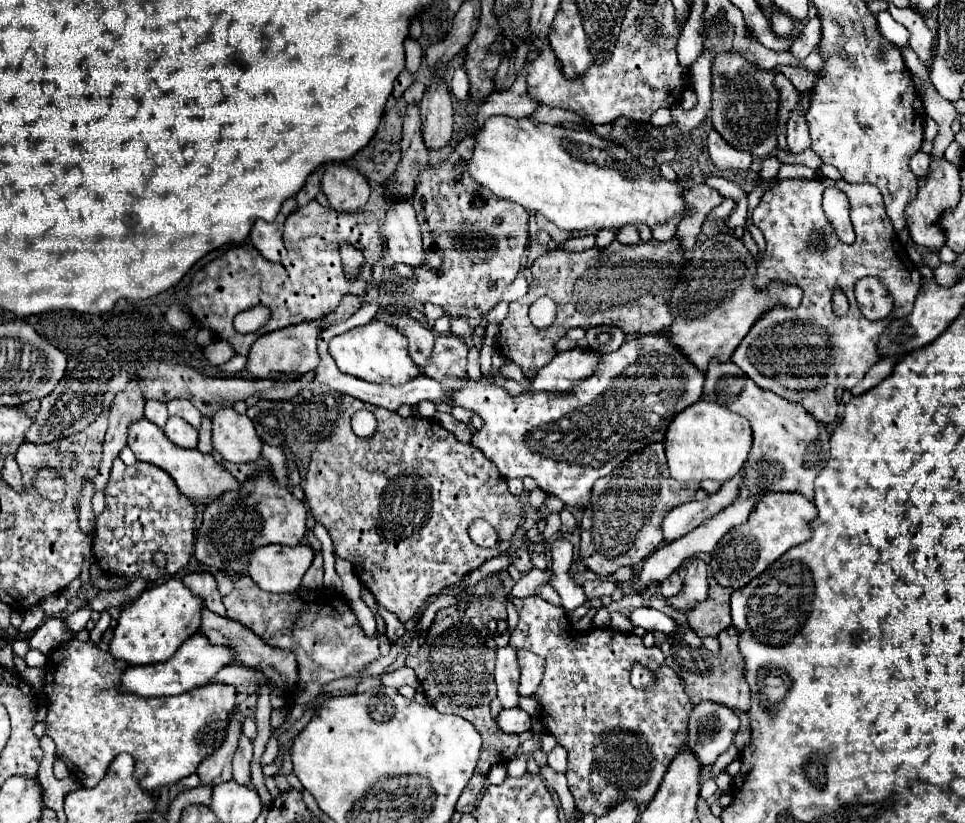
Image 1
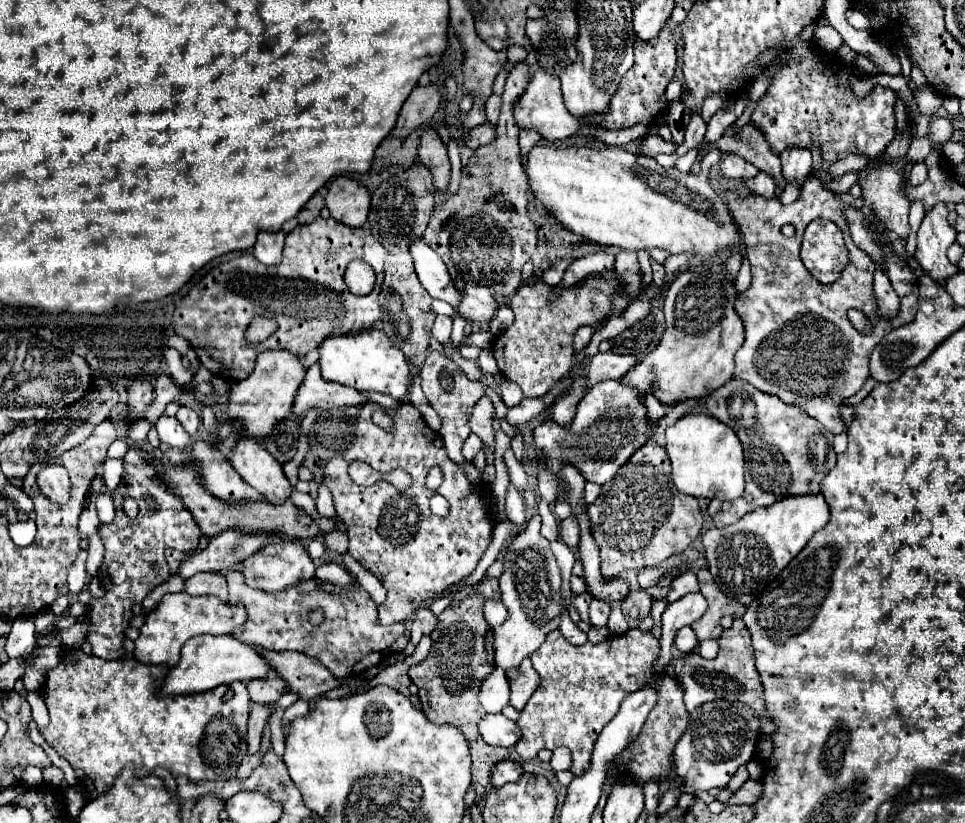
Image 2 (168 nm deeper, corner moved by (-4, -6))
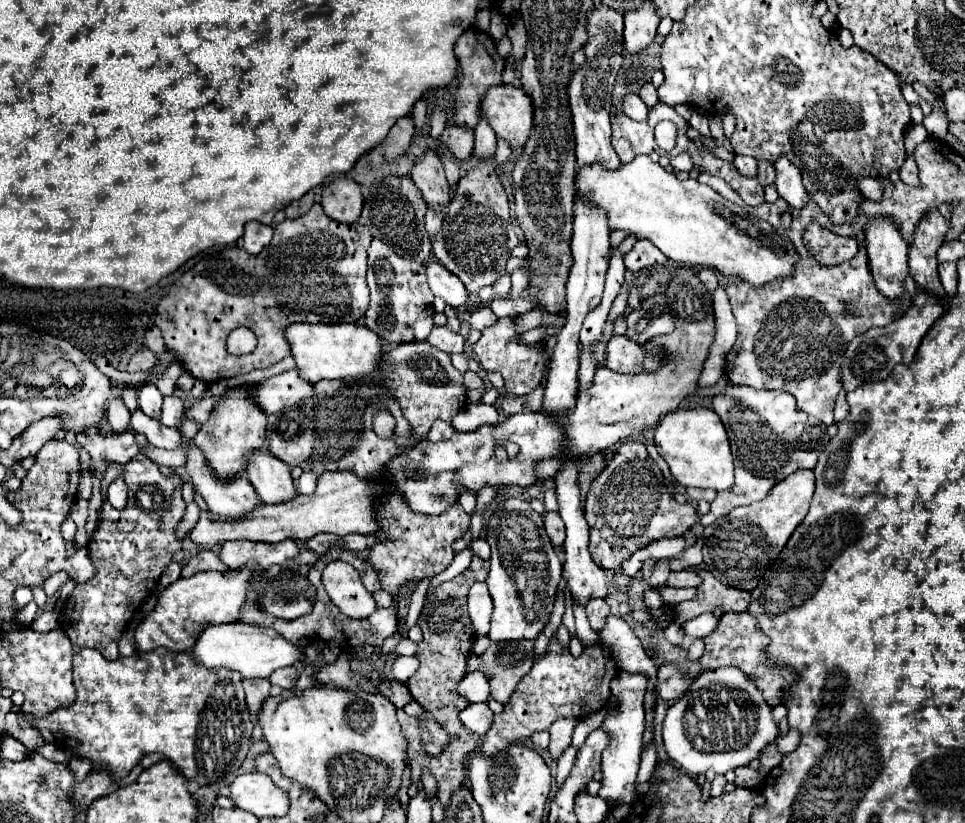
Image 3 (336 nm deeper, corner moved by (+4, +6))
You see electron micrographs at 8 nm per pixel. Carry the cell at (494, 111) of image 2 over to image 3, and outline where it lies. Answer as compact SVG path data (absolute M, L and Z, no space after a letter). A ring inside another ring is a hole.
M481 118L479 124L475 126L475 148L473 148L473 156L475 158L491 158L495 154L495 146L497 146L495 132L487 124L487 120Z

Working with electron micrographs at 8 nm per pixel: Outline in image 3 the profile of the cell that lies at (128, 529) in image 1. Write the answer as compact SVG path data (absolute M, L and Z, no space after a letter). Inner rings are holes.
M137 454L127 466L113 464L105 472L101 480L101 522L87 546L89 558L97 568L97 576L85 584L77 584L59 614L61 630L73 644L81 644L81 648L95 648L107 660L119 658L119 636L139 604L155 590L159 576L171 562L173 554L181 548L181 542L175 538L175 526L185 512L181 486L183 480L179 476L163 476L159 466L143 454ZM119 476L123 476L129 488L127 506L123 510L107 506L107 488Z

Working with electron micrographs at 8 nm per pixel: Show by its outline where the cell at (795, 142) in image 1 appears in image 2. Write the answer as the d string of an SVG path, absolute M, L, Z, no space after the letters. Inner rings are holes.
M785 148L779 158L787 182L795 180L803 184L803 180L811 174L811 152L807 148Z

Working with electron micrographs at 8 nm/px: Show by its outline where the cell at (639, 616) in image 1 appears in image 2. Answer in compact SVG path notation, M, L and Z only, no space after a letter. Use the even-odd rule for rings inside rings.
M685 626L685 628L681 628L679 632L677 632L677 636L675 636L675 646L681 650L681 652L693 652L695 648L697 648L697 638L695 638L695 632L691 630L691 626Z

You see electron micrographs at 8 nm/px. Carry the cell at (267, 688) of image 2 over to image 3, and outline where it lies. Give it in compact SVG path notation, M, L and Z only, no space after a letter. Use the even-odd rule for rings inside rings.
M287 666L287 668L279 668L277 672L273 672L269 676L271 684L275 686L281 686L281 688L293 688L297 684L297 678L301 674L301 666Z

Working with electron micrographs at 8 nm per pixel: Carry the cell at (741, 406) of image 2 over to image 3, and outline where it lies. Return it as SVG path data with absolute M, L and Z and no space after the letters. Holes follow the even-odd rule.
M733 384L713 398L713 410L729 434L735 458L735 484L731 490L717 494L709 514L701 516L701 526L711 526L719 516L729 514L737 506L763 500L777 482L799 468L813 470L821 450L829 444L827 426L823 422L811 422L811 416L799 410L795 398L783 390L755 390Z

